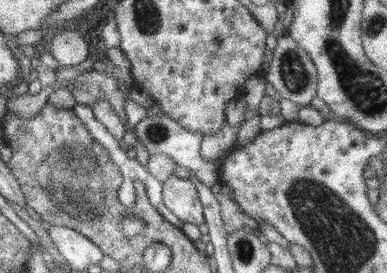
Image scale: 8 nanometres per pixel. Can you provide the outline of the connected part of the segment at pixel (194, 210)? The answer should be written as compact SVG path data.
M172 175L163 183L164 204L184 222L197 226L205 222L203 206L195 184L188 178Z

